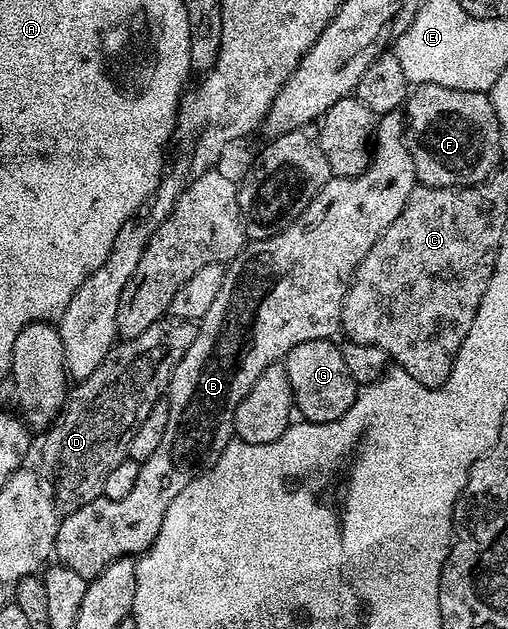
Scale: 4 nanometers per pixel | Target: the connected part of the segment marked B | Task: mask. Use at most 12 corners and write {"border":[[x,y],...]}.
{"border":[[405,116],[229,260],[127,497],[58,522],[90,580],[140,556],[234,438],[259,373],[333,339],[416,186]]}

